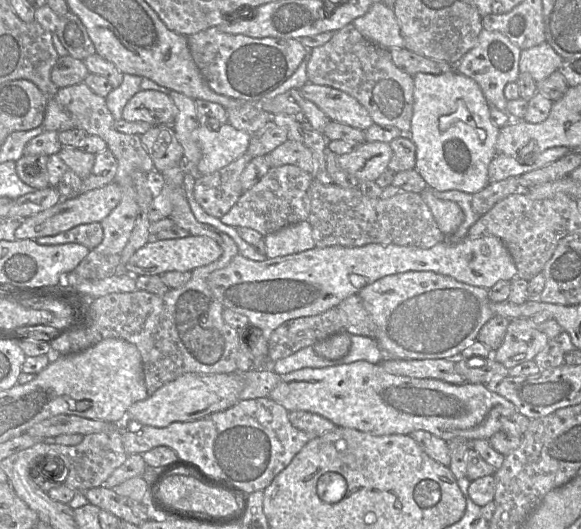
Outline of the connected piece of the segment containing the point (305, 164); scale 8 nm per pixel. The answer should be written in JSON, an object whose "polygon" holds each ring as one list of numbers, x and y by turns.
{"polygon":[[288,139,265,155,270,168,282,165,295,165,311,174,313,171,312,152,304,144]]}

